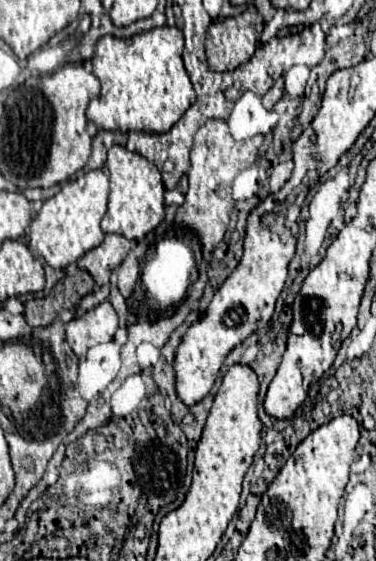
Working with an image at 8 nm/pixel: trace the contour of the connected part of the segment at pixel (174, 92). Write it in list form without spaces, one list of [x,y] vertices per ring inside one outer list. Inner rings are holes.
[[[175,26],[151,28],[127,40],[101,36],[93,54],[93,74],[101,82],[101,94],[87,108],[89,122],[99,130],[169,130],[195,102],[181,54],[183,34]]]

